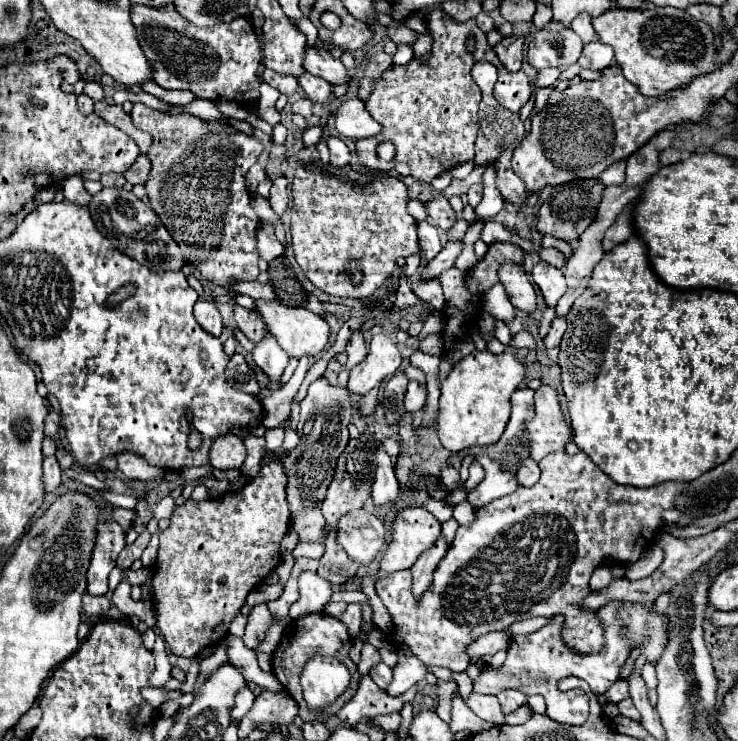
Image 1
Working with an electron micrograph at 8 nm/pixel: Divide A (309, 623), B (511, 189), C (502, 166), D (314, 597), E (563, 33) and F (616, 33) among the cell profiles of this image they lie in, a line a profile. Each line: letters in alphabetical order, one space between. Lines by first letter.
A
B C
D
E
F

